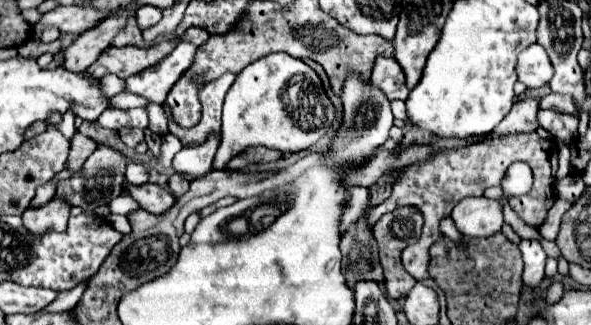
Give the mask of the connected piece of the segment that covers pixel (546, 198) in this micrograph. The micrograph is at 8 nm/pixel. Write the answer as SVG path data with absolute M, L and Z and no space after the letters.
M533 132L533 134L517 134L517 136L507 136L507 138L497 136L497 138L473 144L473 146L439 152L429 162L411 164L397 174L395 184L391 188L391 196L385 202L381 202L379 206L369 204L369 188L351 186L349 188L349 204L345 204L345 212L341 214L341 236L349 230L349 226L357 224L361 220L361 216L365 216L365 212L369 212L369 220L365 220L365 224L369 224L369 228L373 228L373 224L383 216L383 212L391 212L391 210L407 206L407 204L417 206L424 219L421 237L417 240L416 245L409 245L403 250L401 263L417 282L423 282L425 278L429 278L429 274L427 274L429 246L441 236L439 220L443 216L451 214L453 206L459 200L467 198L467 196L483 196L485 188L497 186L499 180L503 178L505 170L509 168L509 164L515 160L523 160L523 162L531 164L535 182L533 182L533 188L529 194L511 198L509 204L525 224L539 228L555 202L553 182L555 182L555 172L557 172L557 144L551 140L539 138Z

